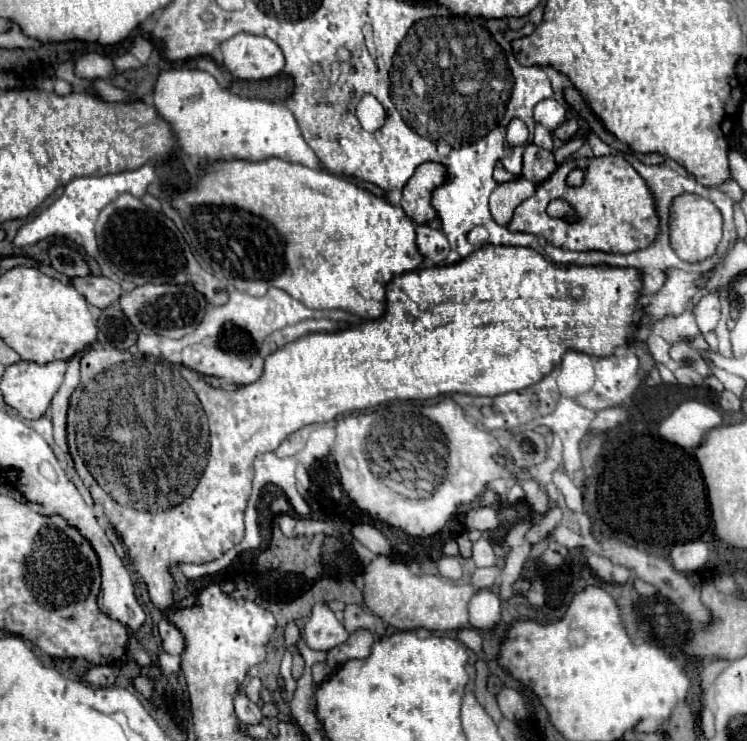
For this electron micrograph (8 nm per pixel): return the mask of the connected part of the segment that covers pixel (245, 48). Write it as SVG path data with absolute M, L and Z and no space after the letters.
M236 34L220 46L226 70L242 80L266 80L282 72L284 54L266 36Z

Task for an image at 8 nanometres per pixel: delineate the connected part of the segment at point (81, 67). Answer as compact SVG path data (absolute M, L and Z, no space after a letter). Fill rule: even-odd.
M86 54L82 58L78 58L76 66L74 66L74 72L76 76L84 78L84 80L94 80L94 78L110 78L114 70L114 64L110 58L102 56L102 54Z

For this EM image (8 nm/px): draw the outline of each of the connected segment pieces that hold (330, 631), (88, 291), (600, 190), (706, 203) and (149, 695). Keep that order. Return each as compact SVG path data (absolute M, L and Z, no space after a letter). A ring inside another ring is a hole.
M318 602L312 608L312 614L304 626L302 638L314 650L330 650L348 640L348 632L344 624L334 616L326 602Z
M84 276L74 280L74 288L86 298L86 302L98 306L100 310L112 306L120 300L124 290L118 282L106 278L106 276Z
M602 156L562 162L548 180L538 184L536 194L516 208L508 228L512 232L544 236L550 244L564 250L598 250L608 254L630 254L652 244L652 240L658 234L658 218L652 206L650 190L640 178L640 174L620 156ZM574 168L584 170L582 186L566 184L566 176ZM550 200L568 202L574 208L576 220L568 222L564 218L550 218L546 214L546 206Z
M680 194L672 200L670 206L670 246L684 262L702 262L716 254L716 248L722 240L722 214L720 210L706 198L696 194Z
M136 676L136 678L134 678L134 688L142 694L144 700L152 702L152 698L154 698L154 682L152 682L150 678L146 678L146 676Z

